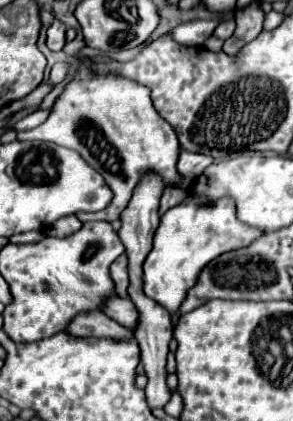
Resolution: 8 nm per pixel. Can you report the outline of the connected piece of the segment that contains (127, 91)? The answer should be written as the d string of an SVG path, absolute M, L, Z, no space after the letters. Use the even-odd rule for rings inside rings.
M84 61L84 67L78 71L76 79L68 83L64 93L52 107L52 113L46 123L34 127L32 131L18 133L18 141L50 141L72 151L78 151L86 163L90 163L112 189L112 203L104 211L96 213L76 213L76 217L86 221L116 221L126 209L134 187L148 173L162 177L164 185L174 185L180 189L190 187L190 179L184 179L178 169L180 143L170 123L166 123L154 109L150 91L144 85L138 85L130 79L114 75L92 75L90 61Z

